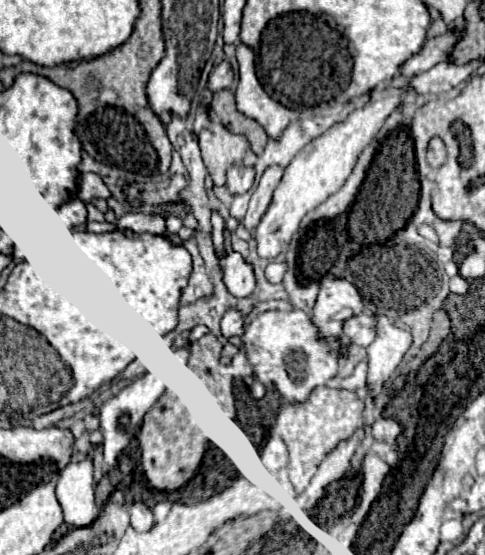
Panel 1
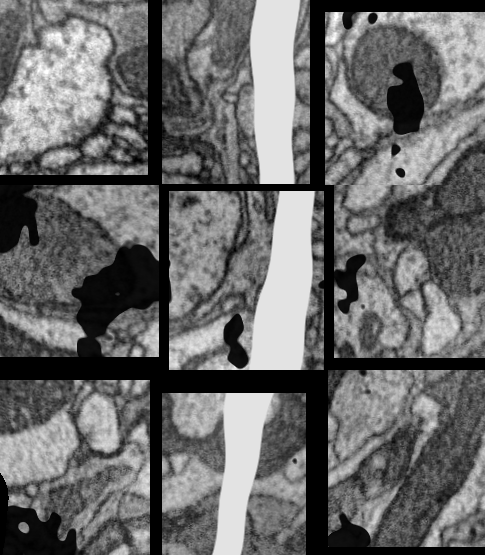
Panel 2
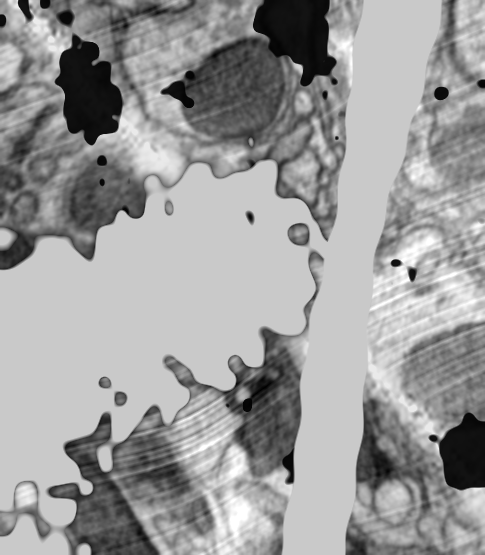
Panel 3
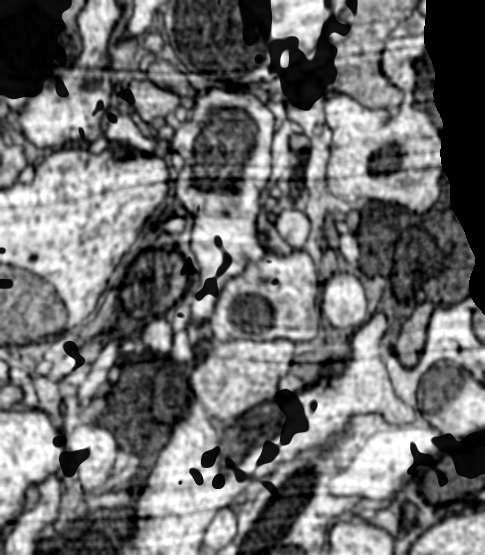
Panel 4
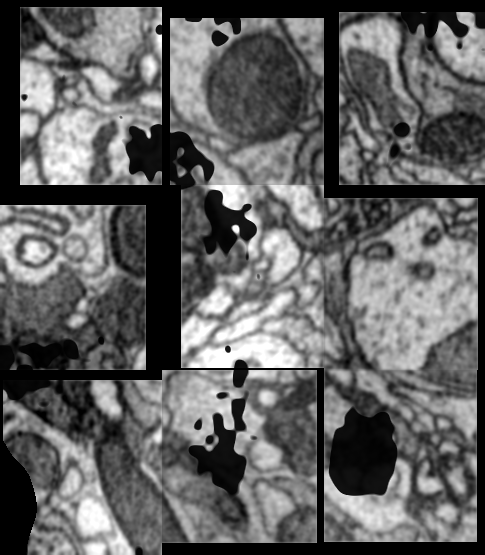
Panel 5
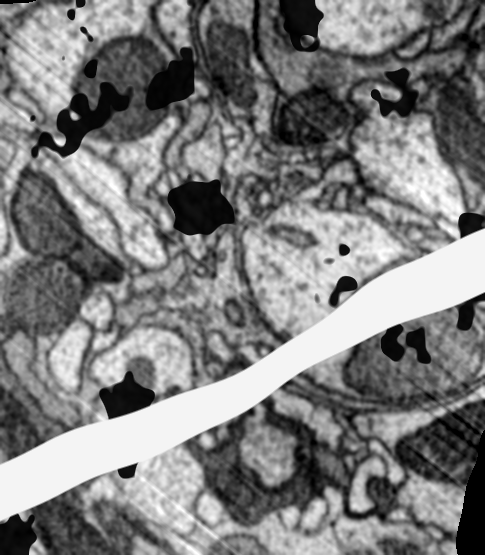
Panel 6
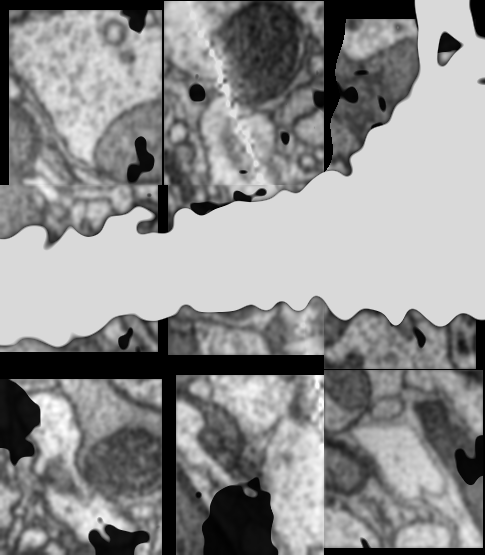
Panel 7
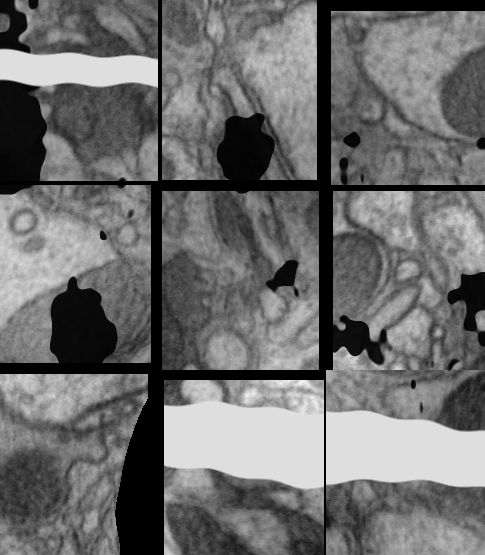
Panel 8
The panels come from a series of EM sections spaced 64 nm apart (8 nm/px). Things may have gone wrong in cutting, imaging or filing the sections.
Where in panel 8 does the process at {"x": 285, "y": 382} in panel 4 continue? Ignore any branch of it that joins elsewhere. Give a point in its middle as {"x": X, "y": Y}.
{"x": 287, "y": 500}

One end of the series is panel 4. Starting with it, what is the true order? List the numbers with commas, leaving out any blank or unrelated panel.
4, 7, 8, 3, 5, 6, 2, 1

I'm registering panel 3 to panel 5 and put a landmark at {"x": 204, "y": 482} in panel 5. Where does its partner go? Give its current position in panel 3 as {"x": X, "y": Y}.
{"x": 180, "y": 499}

